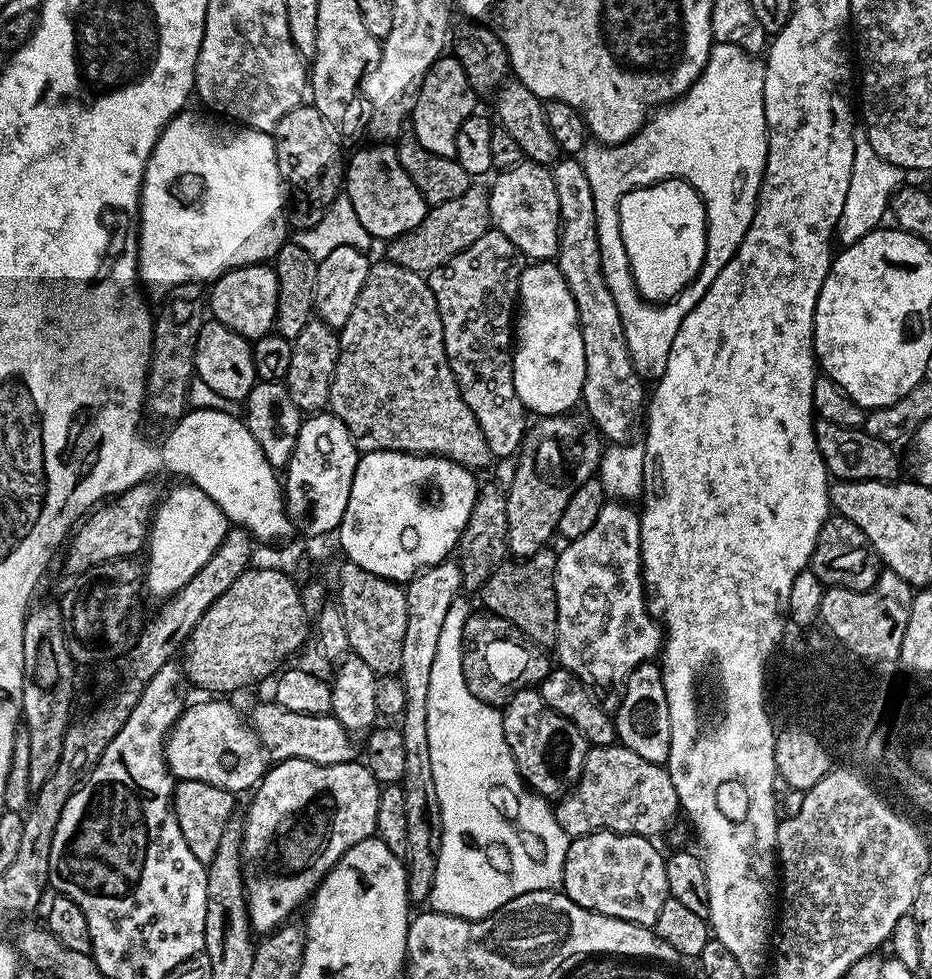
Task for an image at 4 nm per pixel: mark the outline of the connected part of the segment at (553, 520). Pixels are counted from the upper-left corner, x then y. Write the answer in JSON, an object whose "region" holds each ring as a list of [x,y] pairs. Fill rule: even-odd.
{"region":[[[561,414],[559,416],[541,416],[529,427],[524,443],[520,446],[518,459],[515,461],[515,472],[513,474],[512,483],[506,488],[506,526],[508,527],[508,550],[513,557],[523,558],[538,554],[549,543],[551,536],[557,535],[556,527],[558,526],[558,518],[562,518],[562,510],[566,510],[566,502],[570,502],[570,494],[574,494],[574,490],[578,490],[578,486],[582,486],[582,482],[593,479],[597,475],[597,468],[600,464],[602,451],[602,437],[595,427],[583,415],[577,414]]]}

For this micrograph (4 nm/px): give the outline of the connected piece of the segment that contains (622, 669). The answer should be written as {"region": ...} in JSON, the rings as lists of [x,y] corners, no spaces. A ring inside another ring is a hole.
{"region":[[[605,502],[602,506],[602,514],[598,514],[598,519],[594,522],[594,526],[590,526],[590,530],[586,530],[586,534],[582,534],[582,538],[565,543],[563,545],[564,553],[561,551],[556,558],[556,601],[558,602],[558,630],[556,631],[556,643],[554,651],[560,655],[558,660],[559,667],[566,669],[585,684],[600,688],[616,688],[619,689],[624,681],[628,679],[634,669],[639,664],[651,661],[652,656],[661,651],[662,648],[662,628],[654,619],[648,610],[648,601],[644,598],[644,575],[642,574],[642,566],[640,565],[640,513],[631,503],[628,502]]]}

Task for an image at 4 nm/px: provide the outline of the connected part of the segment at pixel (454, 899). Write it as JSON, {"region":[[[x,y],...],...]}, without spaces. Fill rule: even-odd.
{"region":[[[464,598],[450,602],[450,610],[446,610],[446,618],[442,622],[442,634],[438,637],[438,654],[434,654],[434,666],[430,666],[430,762],[434,769],[434,787],[438,790],[438,806],[442,810],[442,846],[438,854],[438,870],[434,874],[430,908],[458,918],[484,920],[522,894],[555,889],[564,878],[570,838],[562,826],[558,826],[556,813],[549,801],[531,791],[516,769],[502,730],[501,709],[482,702],[470,694],[466,686],[466,678],[462,674],[462,642],[469,615],[470,607]]]}

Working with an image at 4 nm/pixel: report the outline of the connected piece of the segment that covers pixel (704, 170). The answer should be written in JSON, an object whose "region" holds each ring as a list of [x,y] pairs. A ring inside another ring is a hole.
{"region":[[[713,43],[706,66],[700,77],[690,86],[690,90],[679,100],[665,104],[653,111],[627,140],[604,143],[592,142],[582,153],[582,163],[586,178],[590,178],[590,190],[594,190],[594,210],[598,246],[602,258],[602,270],[610,294],[614,294],[614,306],[622,318],[628,349],[632,355],[632,365],[641,377],[658,378],[666,370],[670,358],[670,346],[674,346],[674,334],[682,326],[682,318],[694,310],[694,306],[706,294],[710,282],[720,273],[720,268],[730,262],[738,250],[746,230],[751,226],[756,213],[756,199],[760,193],[760,183],[764,177],[764,167],[768,157],[768,127],[764,109],[764,64],[753,53],[742,50],[733,44]],[[661,180],[685,180],[707,203],[708,228],[705,230],[705,260],[698,274],[678,294],[669,300],[647,297],[634,278],[632,267],[628,265],[628,255],[623,248],[619,230],[619,199],[627,189],[656,184]]]}

